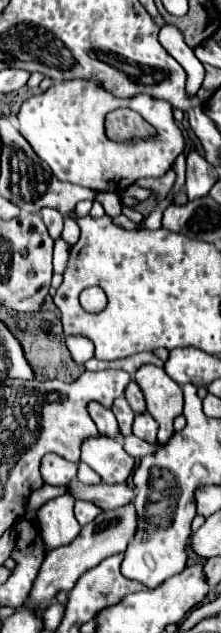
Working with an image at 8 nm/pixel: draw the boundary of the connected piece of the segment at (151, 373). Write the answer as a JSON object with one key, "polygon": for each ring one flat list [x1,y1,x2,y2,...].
{"polygon":[[142,365,134,379,146,397,148,411,160,423,158,443,166,443,174,433,174,417,182,415,182,389,172,379,168,379,168,373,162,367,156,365]]}

